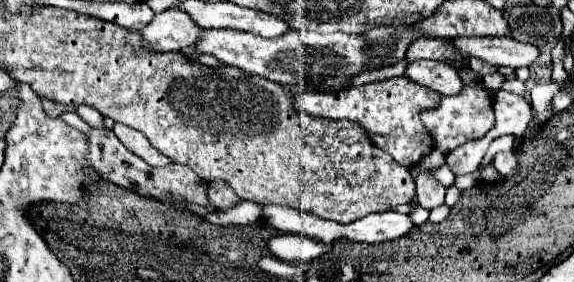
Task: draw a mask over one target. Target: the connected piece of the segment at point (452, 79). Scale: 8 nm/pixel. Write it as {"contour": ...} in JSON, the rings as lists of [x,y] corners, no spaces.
{"contour":[[[414,61],[408,65],[404,75],[442,95],[456,95],[464,87],[458,73],[442,61]]]}

